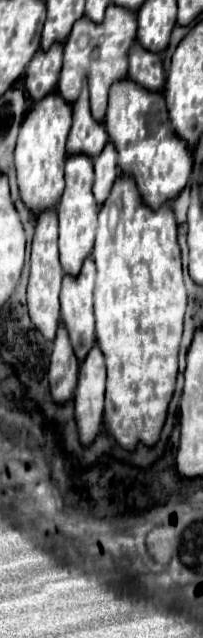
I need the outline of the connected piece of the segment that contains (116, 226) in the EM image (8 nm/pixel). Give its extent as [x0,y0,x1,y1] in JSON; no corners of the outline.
[93,176,187,450]

